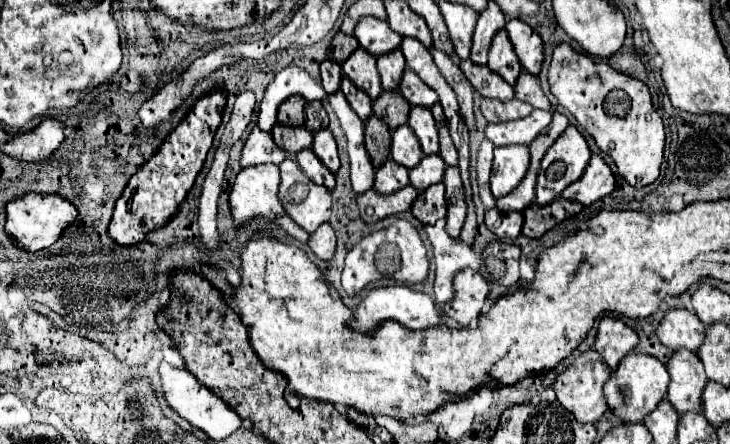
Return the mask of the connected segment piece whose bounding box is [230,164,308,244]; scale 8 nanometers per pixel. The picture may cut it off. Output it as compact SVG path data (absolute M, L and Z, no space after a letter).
M262 164L262 166L250 166L250 168L242 168L240 174L236 176L232 194L230 194L230 206L232 206L232 216L234 216L234 224L242 226L248 220L252 220L254 216L266 216L270 220L274 220L276 224L280 224L290 236L294 236L296 240L300 240L302 244L308 242L308 232L304 228L300 228L284 210L284 206L278 202L278 184L280 184L280 172L276 164Z

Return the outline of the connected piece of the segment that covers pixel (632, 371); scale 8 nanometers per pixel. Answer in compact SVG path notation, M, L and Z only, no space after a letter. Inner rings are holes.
M630 352L620 366L612 372L610 380L604 384L604 396L610 406L610 410L622 418L624 422L642 422L642 418L652 412L660 400L666 396L670 376L666 372L666 366L648 354L634 354Z

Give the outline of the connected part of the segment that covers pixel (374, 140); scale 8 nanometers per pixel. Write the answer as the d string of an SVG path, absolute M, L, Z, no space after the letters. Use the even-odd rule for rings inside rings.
M372 114L366 120L364 136L366 136L366 150L372 158L372 164L378 168L390 156L390 128L378 116Z

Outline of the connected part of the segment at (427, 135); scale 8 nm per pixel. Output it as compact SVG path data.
M414 106L410 110L408 126L418 136L424 154L436 154L438 152L438 128L436 128L436 122L434 122L430 108Z

